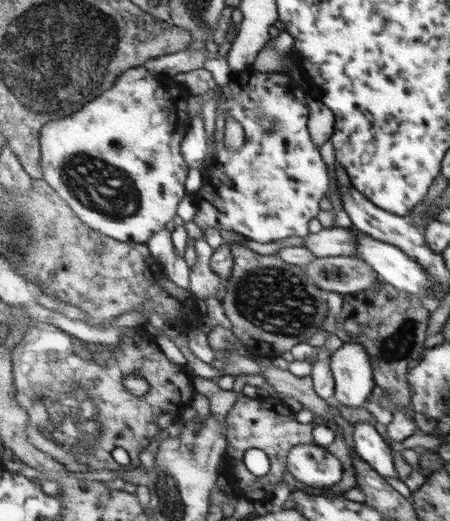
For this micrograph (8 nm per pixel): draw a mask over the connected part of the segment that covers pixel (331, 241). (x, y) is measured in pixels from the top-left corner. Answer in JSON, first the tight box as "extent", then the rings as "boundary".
{"extent":[304,227,356,258],"boundary":[[[344,227],[322,229],[318,233],[310,233],[304,238],[304,245],[316,258],[338,255],[356,255],[356,233]]]}

